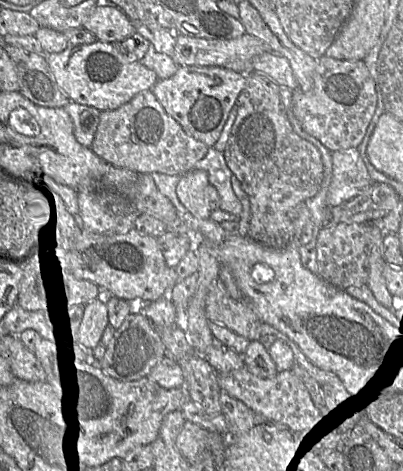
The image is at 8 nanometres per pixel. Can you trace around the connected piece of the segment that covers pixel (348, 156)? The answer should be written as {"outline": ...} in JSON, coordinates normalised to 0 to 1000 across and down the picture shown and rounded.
{"outline":[[[888,314],[829,321],[824,342],[826,372],[809,423],[814,439],[844,437],[923,393],[923,380]]]}

